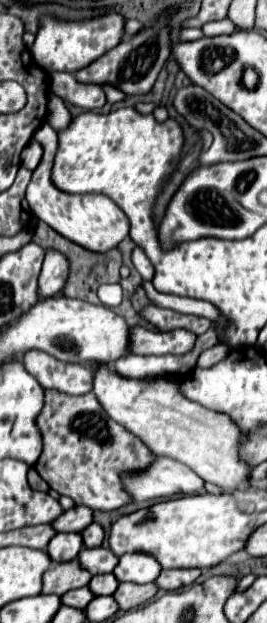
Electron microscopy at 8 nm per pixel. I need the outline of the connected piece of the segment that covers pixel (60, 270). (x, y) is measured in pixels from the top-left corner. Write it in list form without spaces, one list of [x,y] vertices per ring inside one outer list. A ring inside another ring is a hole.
[[[48,252],[38,278],[38,298],[50,298],[64,286],[64,276],[68,276],[68,262],[60,252]]]

